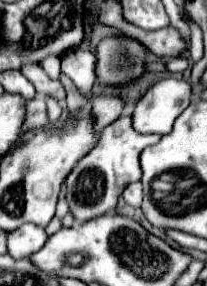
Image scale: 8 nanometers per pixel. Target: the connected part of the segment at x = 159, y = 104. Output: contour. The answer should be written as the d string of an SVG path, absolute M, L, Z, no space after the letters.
M171 77L155 83L135 105L133 127L139 133L169 133L175 119L189 107L191 95L191 83L183 79Z

